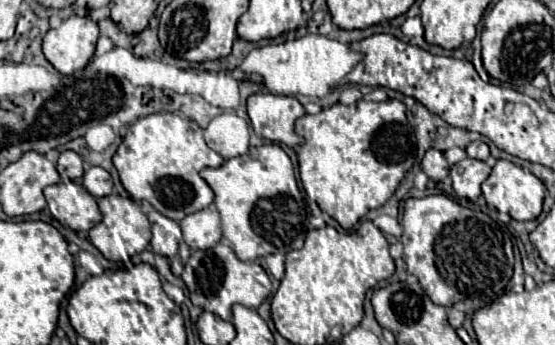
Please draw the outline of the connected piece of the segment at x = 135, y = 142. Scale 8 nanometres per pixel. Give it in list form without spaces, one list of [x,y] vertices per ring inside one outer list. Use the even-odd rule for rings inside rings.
[[[152,113],[134,121],[112,161],[124,189],[134,201],[146,199],[156,211],[174,221],[180,221],[212,203],[214,193],[198,173],[204,167],[224,163],[224,159],[206,145],[202,129],[192,119],[176,113]]]

